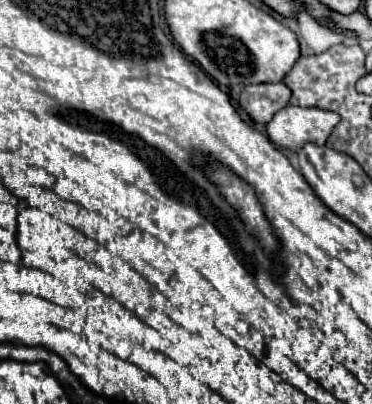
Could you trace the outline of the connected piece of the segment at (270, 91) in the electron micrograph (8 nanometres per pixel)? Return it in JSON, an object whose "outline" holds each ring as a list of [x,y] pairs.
{"outline":[[[259,83],[243,89],[241,105],[255,123],[269,123],[289,103],[289,97],[291,93],[285,83]]]}

